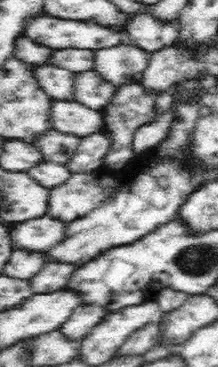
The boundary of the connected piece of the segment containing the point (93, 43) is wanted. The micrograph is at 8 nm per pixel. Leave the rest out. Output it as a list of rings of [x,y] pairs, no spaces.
[[[40,16],[32,28],[28,28],[28,37],[37,43],[46,45],[56,50],[66,48],[77,48],[78,50],[104,50],[127,43],[126,34],[122,29],[116,29],[116,26],[104,25],[94,19],[90,20],[72,20],[57,19],[50,16]]]

